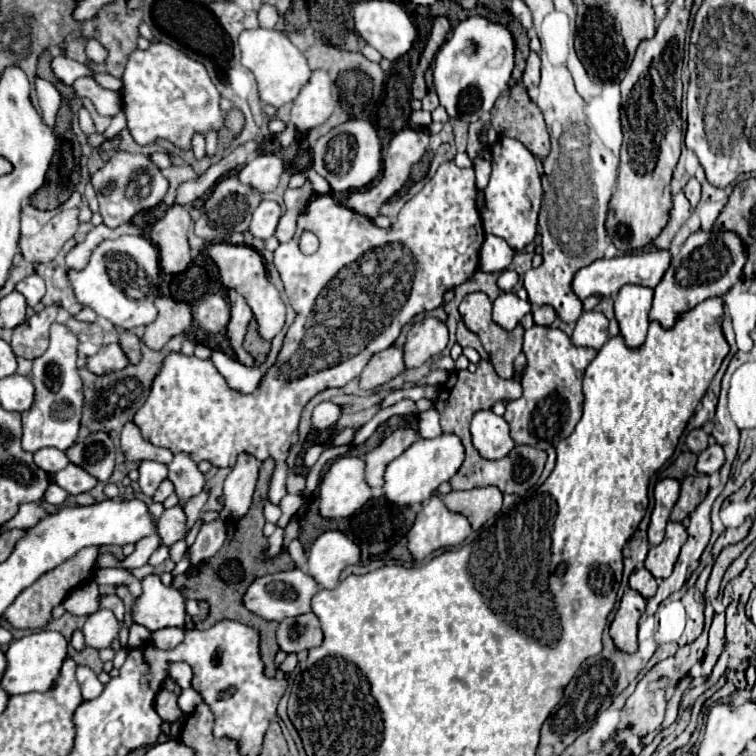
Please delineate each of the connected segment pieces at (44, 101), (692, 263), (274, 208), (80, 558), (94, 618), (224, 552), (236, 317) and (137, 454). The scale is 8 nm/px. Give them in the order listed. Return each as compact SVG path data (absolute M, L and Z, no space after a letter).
M36 78L34 86L36 86L38 100L40 100L42 116L44 116L46 124L54 126L54 118L56 118L56 112L58 112L58 106L60 106L60 94L58 94L58 90L50 82L46 82L42 78Z
M694 232L682 244L680 252L672 256L670 268L664 272L660 284L654 288L654 302L650 310L650 320L662 324L662 328L672 328L684 312L694 308L698 302L708 298L724 296L742 274L746 262L742 240L734 232Z
M262 200L252 214L250 234L254 234L260 240L268 240L270 236L274 236L274 230L276 230L280 216L282 216L282 208L276 202Z
M82 548L82 552L78 552L74 558L66 560L64 564L60 564L58 568L46 572L38 582L34 582L32 586L28 586L4 612L4 618L14 626L14 628L44 628L50 618L52 618L52 610L54 606L58 606L66 594L70 590L74 590L76 586L80 586L82 582L90 580L94 574L94 564L98 558L98 548Z
M98 610L96 614L86 618L86 624L82 628L86 644L90 648L102 650L112 646L114 640L118 640L118 632L120 632L120 622L116 620L116 616L110 610Z
M266 458L260 466L260 478L258 478L258 486L254 492L254 502L250 506L250 512L232 522L228 526L228 540L224 542L224 546L216 552L214 558L206 560L206 564L200 564L196 568L194 574L180 574L174 578L174 586L184 594L184 598L194 598L194 600L206 600L210 606L210 614L206 616L206 620L202 620L200 624L196 624L198 630L206 630L210 626L214 626L220 620L238 620L250 628L254 628L260 636L260 656L264 662L264 672L266 676L274 678L276 676L276 668L274 668L274 654L278 652L278 642L276 642L276 628L278 622L268 622L262 620L260 616L256 616L254 612L246 610L242 604L242 596L246 592L246 584L250 584L254 578L258 576L266 576L272 572L280 572L280 570L292 570L294 568L294 560L290 556L276 556L276 558L268 558L264 552L268 548L268 542L262 534L262 526L266 524L264 520L264 502L268 496L268 486L270 486L270 478L274 474L274 460Z
M230 290L228 292L228 302L230 302L230 324L228 324L228 338L230 338L230 344L232 344L232 348L234 348L234 352L236 352L236 356L238 356L238 360L242 362L242 364L254 364L254 360L252 360L252 356L244 350L244 346L242 346L242 342L244 342L244 336L246 336L246 330L248 330L248 324L250 324L250 320L254 318L254 314L252 314L252 310L250 310L250 306L246 304L246 300L238 294L238 292L234 292L234 290Z
M128 422L124 426L120 442L122 442L122 452L124 452L126 460L132 460L132 462L156 460L156 462L162 462L162 464L170 464L170 460L174 456L170 450L158 448L158 446L146 442L134 422Z

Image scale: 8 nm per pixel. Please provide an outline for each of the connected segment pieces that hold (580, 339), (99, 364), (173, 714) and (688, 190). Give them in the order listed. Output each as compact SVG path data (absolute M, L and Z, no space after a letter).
M584 312L576 322L572 344L600 350L608 340L608 320L602 312Z
M108 344L104 346L98 354L94 354L92 358L88 358L86 366L90 372L94 374L106 374L106 372L116 372L122 370L130 364L130 360L126 360L126 354L122 352L120 344Z
M160 690L156 696L156 712L162 716L164 722L176 722L184 716L184 712L178 708L178 696L168 690Z
M690 178L690 182L688 182L686 188L684 188L684 194L686 194L686 198L688 198L688 202L690 202L692 206L698 204L698 200L700 200L700 184L698 184L696 178Z

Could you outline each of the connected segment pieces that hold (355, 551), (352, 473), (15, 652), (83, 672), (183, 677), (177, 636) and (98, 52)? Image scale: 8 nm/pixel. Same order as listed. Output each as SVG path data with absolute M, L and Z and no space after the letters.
M338 530L320 534L308 550L308 574L322 588L336 588L344 568L360 562L360 546Z
M356 456L338 458L322 476L318 500L324 518L346 518L360 510L370 498L372 488L366 484L366 462Z
M40 630L30 636L24 636L20 640L10 642L10 648L6 650L8 668L2 678L2 686L8 694L26 694L26 692L46 692L54 688L58 672L68 658L68 642L60 632Z
M80 666L80 668L76 670L76 680L78 680L78 684L80 684L80 690L82 690L82 698L84 698L84 700L98 698L100 692L104 690L102 682L98 680L98 676L96 676L90 668L86 668L86 666Z
M174 662L174 664L170 664L168 676L170 676L180 688L190 688L194 674L192 674L192 668L190 668L186 662Z
M162 628L150 636L150 642L162 650L172 650L182 640L184 640L184 628Z
M90 38L86 44L86 56L94 64L104 64L108 58L108 50L96 38Z

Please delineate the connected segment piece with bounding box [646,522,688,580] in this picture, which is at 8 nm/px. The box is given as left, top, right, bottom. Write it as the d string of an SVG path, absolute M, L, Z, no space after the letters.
M670 522L666 526L666 536L658 546L650 546L646 556L646 568L654 578L664 580L672 574L672 568L678 560L678 554L688 538L686 528L680 522Z

